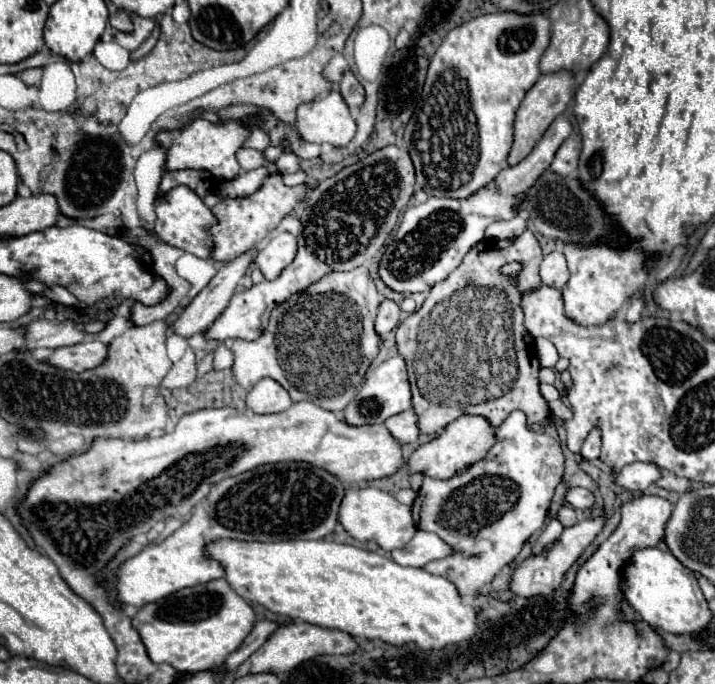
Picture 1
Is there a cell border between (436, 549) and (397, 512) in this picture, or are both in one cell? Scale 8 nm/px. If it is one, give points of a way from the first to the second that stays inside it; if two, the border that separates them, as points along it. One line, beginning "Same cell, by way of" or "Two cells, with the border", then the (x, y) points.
Two cells, with the border (389, 554), (390, 552), (395, 551), (395, 549), (402, 549), (407, 543), (409, 543), (409, 541), (411, 541), (411, 539), (415, 536), (417, 529)

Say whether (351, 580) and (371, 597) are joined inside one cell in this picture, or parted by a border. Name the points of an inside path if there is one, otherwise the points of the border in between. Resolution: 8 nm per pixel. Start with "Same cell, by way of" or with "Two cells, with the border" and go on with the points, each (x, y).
Same cell, by way of (359, 590)

